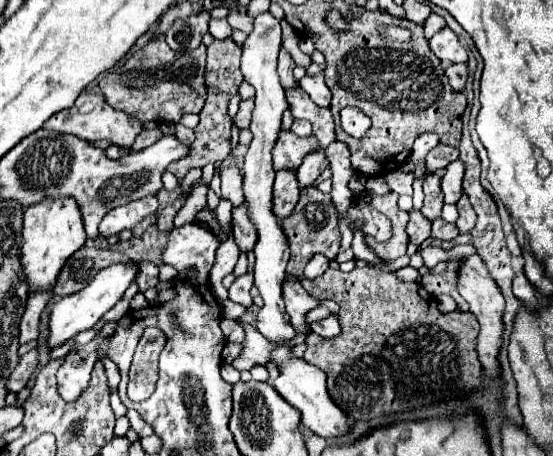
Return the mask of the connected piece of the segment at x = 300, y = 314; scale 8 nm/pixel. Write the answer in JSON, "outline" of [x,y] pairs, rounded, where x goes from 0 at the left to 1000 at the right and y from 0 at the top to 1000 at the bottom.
{"outline":[[[519,605],[515,623],[512,623],[512,654],[515,654],[515,671],[519,671],[519,689],[523,702],[530,711],[530,719],[537,728],[552,728],[555,724],[555,706],[552,706],[552,689],[566,675],[577,671],[577,658],[570,658],[566,649],[559,649],[541,610],[537,605]]]}

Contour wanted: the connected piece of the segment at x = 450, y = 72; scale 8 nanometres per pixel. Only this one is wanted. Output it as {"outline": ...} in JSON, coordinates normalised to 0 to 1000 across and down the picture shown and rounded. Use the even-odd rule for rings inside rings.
{"outline":[[[816,140],[805,154],[812,184],[819,189],[819,197],[837,197],[841,193],[841,175],[844,175],[844,140]]]}

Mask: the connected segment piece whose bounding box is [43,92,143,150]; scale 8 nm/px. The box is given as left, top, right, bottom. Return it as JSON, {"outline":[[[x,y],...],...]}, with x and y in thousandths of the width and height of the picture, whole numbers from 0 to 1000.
{"outline":[[[150,202],[128,237],[110,241],[99,254],[92,254],[92,263],[85,263],[85,272],[78,272],[78,281],[81,285],[99,285],[107,294],[132,294],[132,298],[139,298],[146,307],[197,307],[208,320],[215,320],[219,329],[237,329],[244,303],[259,285],[259,272],[244,254],[201,237],[190,224],[186,206],[179,206],[179,202]]]}

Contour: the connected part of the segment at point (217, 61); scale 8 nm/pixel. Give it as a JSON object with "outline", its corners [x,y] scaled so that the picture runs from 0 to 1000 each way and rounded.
{"outline":[[[418,79],[403,88],[389,88],[378,101],[378,123],[374,123],[374,149],[371,149],[371,193],[374,193],[374,224],[363,241],[363,263],[353,281],[353,311],[345,320],[345,333],[302,364],[306,377],[313,377],[320,390],[331,390],[345,368],[367,368],[374,355],[392,355],[407,351],[414,342],[414,303],[418,303],[418,254],[410,250],[410,228],[414,219],[429,206],[429,184],[439,180],[439,162],[432,154],[432,132],[436,132],[436,96],[429,96]]]}

